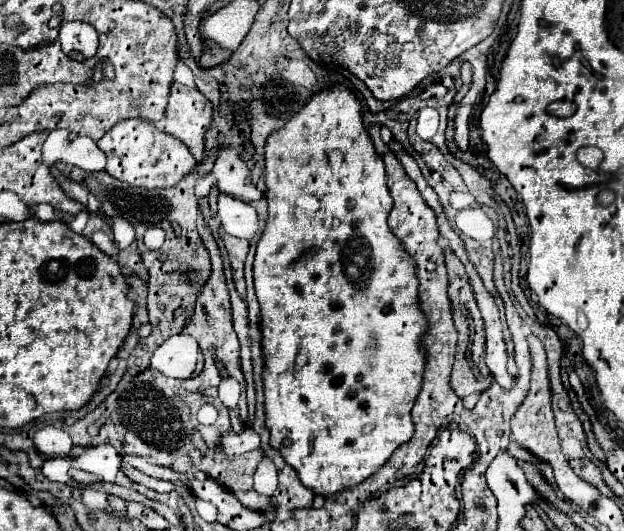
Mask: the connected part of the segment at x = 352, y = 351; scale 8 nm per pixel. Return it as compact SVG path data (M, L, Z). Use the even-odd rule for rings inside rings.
M333 87L321 95L315 95L291 121L277 133L267 139L265 145L265 181L267 181L267 205L269 215L265 229L257 243L253 277L255 291L261 305L261 347L263 347L263 391L265 391L265 423L271 431L271 447L281 453L281 457L297 471L301 483L309 487L317 495L331 495L341 489L359 485L367 477L371 477L397 447L405 445L413 437L413 419L411 409L421 391L423 371L425 371L425 351L423 351L423 335L427 333L427 319L421 311L419 295L417 295L417 269L411 255L405 251L401 241L391 233L388 226L388 216L393 209L393 199L385 181L385 165L381 157L375 153L373 141L363 127L361 119L361 103L357 97L345 87ZM353 255L369 255L369 261L357 263L351 261ZM353 267L353 271L361 273L361 281L355 283L345 271Z

